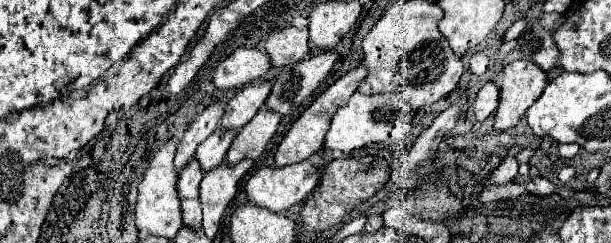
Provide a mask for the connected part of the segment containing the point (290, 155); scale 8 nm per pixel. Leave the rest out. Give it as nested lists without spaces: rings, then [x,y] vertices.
[[[359,66],[351,72],[347,72],[345,76],[341,76],[333,86],[329,86],[303,114],[301,118],[291,126],[291,130],[285,134],[285,138],[281,140],[277,152],[275,152],[275,164],[277,166],[291,166],[295,162],[303,162],[307,160],[311,154],[319,152],[323,148],[323,138],[331,126],[331,118],[335,116],[335,112],[347,104],[347,100],[351,98],[351,94],[357,90],[357,86],[363,82],[363,78],[367,76],[367,68]]]

